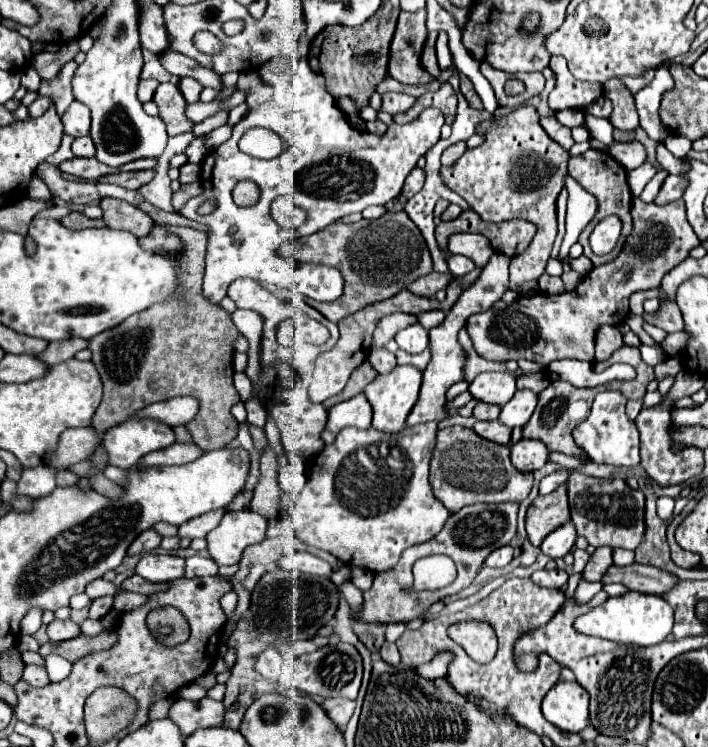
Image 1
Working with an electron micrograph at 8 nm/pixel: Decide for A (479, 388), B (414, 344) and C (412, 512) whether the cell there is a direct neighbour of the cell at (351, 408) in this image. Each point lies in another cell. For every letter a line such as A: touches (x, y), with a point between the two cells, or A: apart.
A: apart
B: apart
C: touches (347, 427)

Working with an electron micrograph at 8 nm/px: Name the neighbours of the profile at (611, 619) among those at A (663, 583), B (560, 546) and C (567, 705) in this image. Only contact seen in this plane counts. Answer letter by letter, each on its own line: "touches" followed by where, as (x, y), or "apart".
A: touches (647, 593)
B: apart
C: apart

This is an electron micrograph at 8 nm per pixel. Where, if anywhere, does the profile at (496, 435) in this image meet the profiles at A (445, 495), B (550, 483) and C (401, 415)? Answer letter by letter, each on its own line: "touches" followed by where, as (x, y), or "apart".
A: touches (489, 439)
B: apart
C: apart

